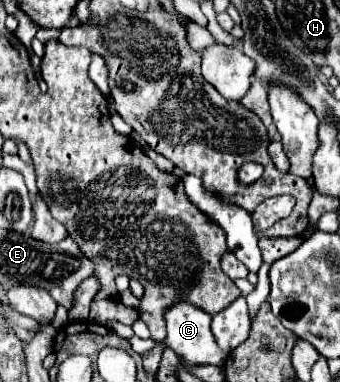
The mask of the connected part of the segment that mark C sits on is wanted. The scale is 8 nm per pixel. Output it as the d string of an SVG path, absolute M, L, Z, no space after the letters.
M179 304L173 306L171 310L167 310L165 314L167 320L167 338L163 340L165 348L171 348L179 360L189 362L191 366L205 366L205 364L215 364L215 366L223 366L227 354L223 354L223 350L219 350L214 335L211 334L211 316L195 306L187 306L187 304Z

